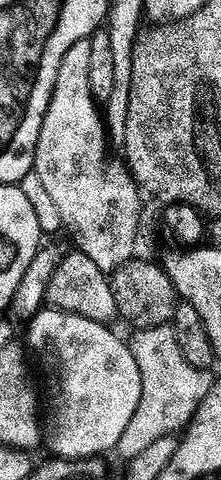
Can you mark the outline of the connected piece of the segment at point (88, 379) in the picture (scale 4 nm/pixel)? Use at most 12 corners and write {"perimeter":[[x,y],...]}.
{"perimeter":[[52,307],[28,322],[53,353],[57,459],[113,453],[143,395],[128,344]]}

